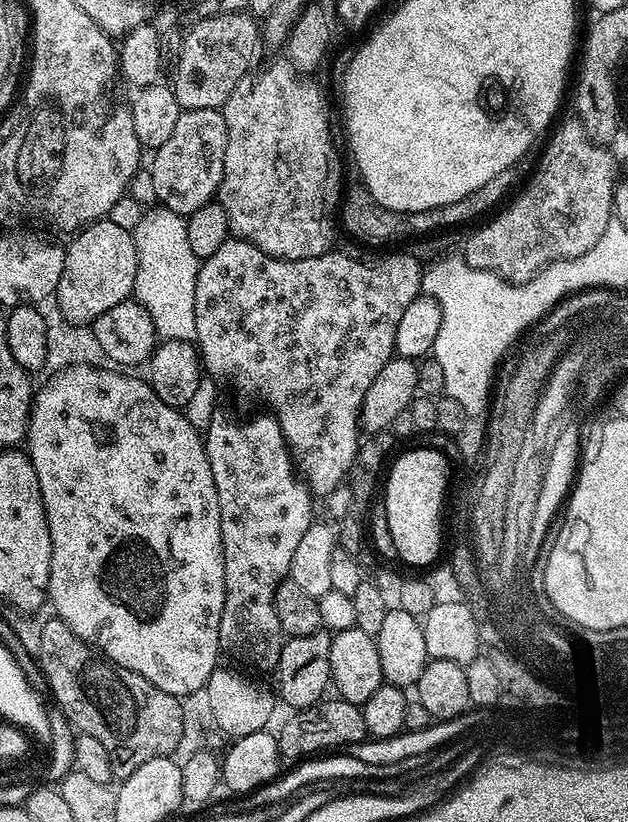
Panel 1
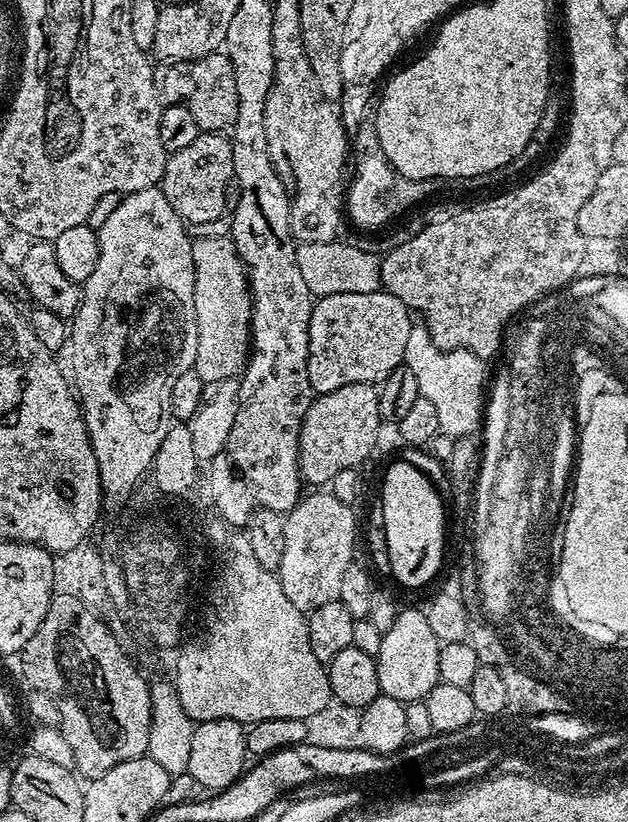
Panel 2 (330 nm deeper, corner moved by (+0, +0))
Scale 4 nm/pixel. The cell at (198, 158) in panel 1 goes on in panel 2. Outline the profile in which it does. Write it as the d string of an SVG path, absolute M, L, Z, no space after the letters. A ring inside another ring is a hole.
M201 132L190 146L169 155L158 186L166 194L166 202L174 206L185 225L212 224L220 215L225 215L230 185L234 180L233 170L231 139L219 132Z

